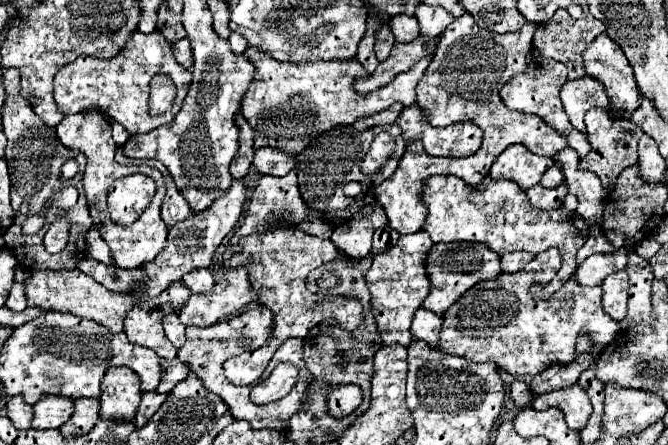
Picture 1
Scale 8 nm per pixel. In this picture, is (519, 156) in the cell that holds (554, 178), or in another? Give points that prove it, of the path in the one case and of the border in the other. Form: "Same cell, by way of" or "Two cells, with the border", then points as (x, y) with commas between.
Two cells, with the border (540, 184), (541, 177), (545, 174), (545, 171), (549, 169), (553, 159)

